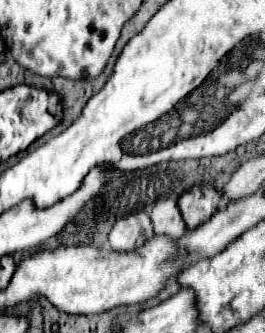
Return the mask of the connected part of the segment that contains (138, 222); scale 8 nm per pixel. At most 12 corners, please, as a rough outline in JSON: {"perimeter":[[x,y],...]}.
{"perimeter":[[147,212],[115,222],[109,246],[115,252],[141,248],[153,236]]}

